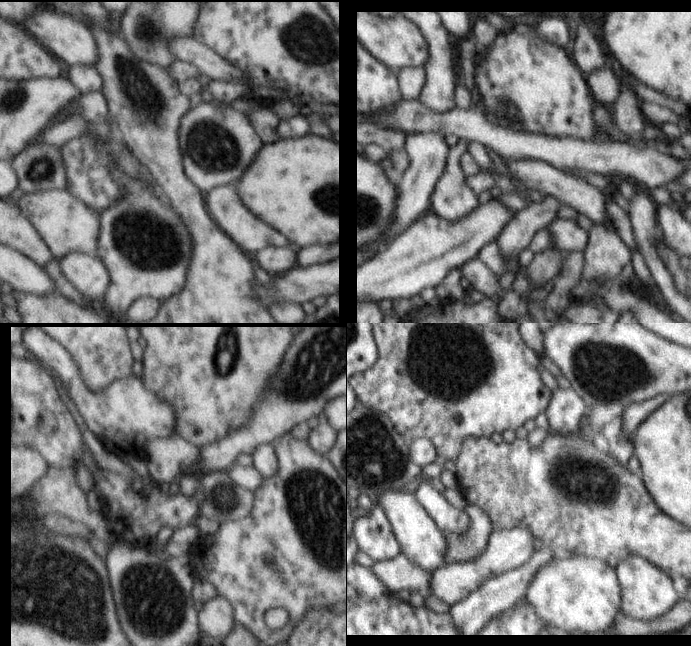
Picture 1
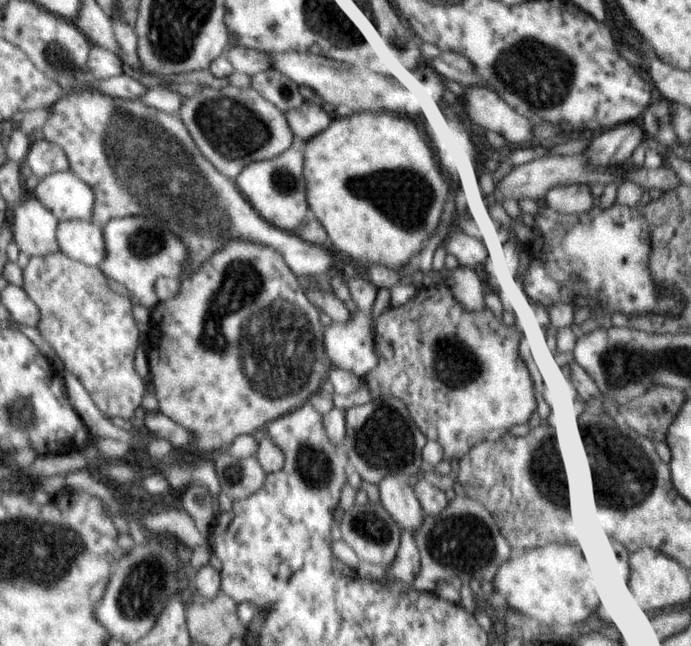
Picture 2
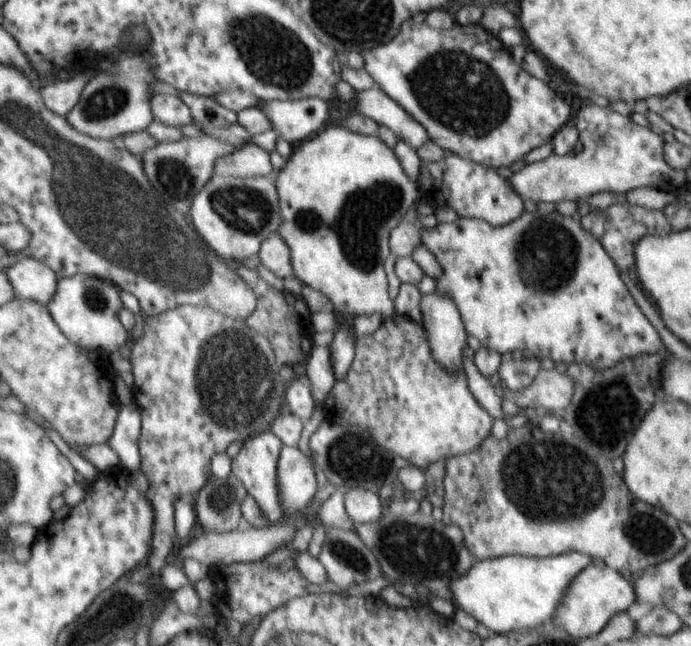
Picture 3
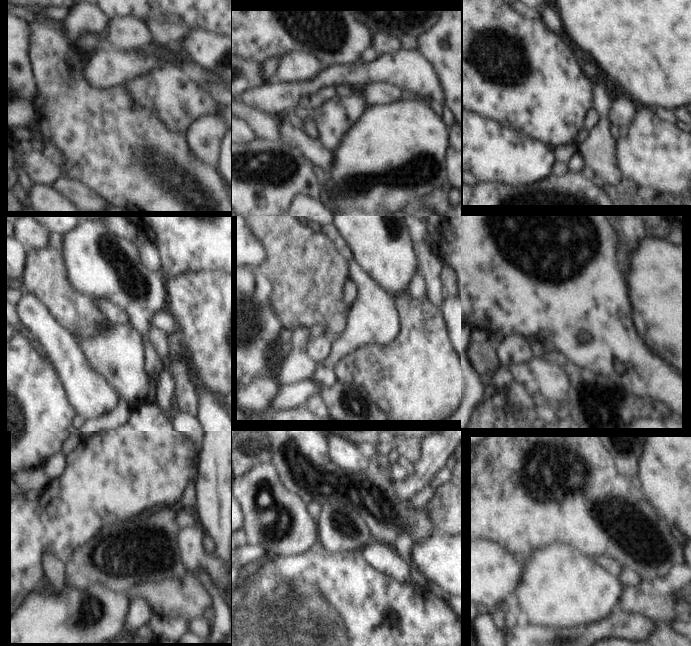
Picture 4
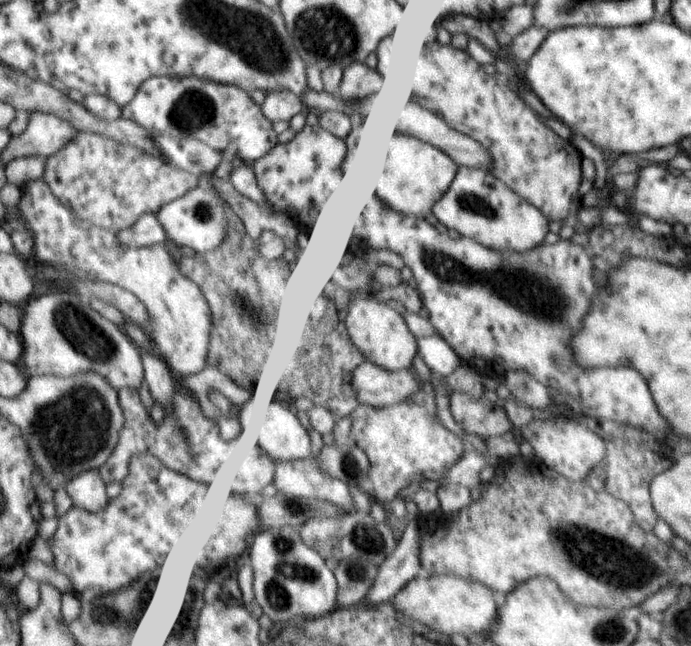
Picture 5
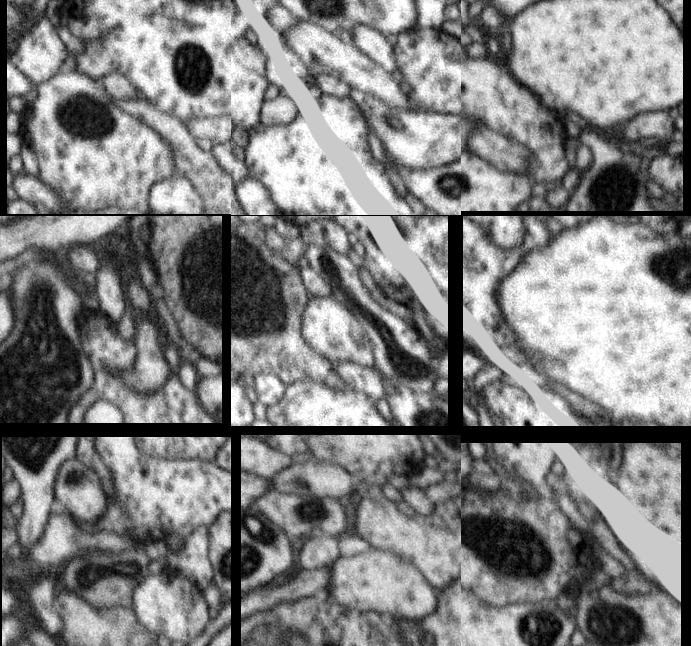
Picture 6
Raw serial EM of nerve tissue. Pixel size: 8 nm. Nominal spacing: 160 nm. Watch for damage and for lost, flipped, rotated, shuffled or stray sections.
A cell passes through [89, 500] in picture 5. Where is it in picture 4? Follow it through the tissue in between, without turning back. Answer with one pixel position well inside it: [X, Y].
[92, 396]

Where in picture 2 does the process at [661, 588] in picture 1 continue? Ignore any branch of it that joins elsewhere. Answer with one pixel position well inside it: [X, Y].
[655, 583]

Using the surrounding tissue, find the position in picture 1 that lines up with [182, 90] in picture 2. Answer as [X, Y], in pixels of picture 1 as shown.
[153, 110]

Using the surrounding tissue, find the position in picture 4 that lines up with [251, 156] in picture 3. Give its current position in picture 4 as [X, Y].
[293, 125]

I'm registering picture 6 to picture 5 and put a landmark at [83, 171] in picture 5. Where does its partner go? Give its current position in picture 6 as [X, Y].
[91, 140]

